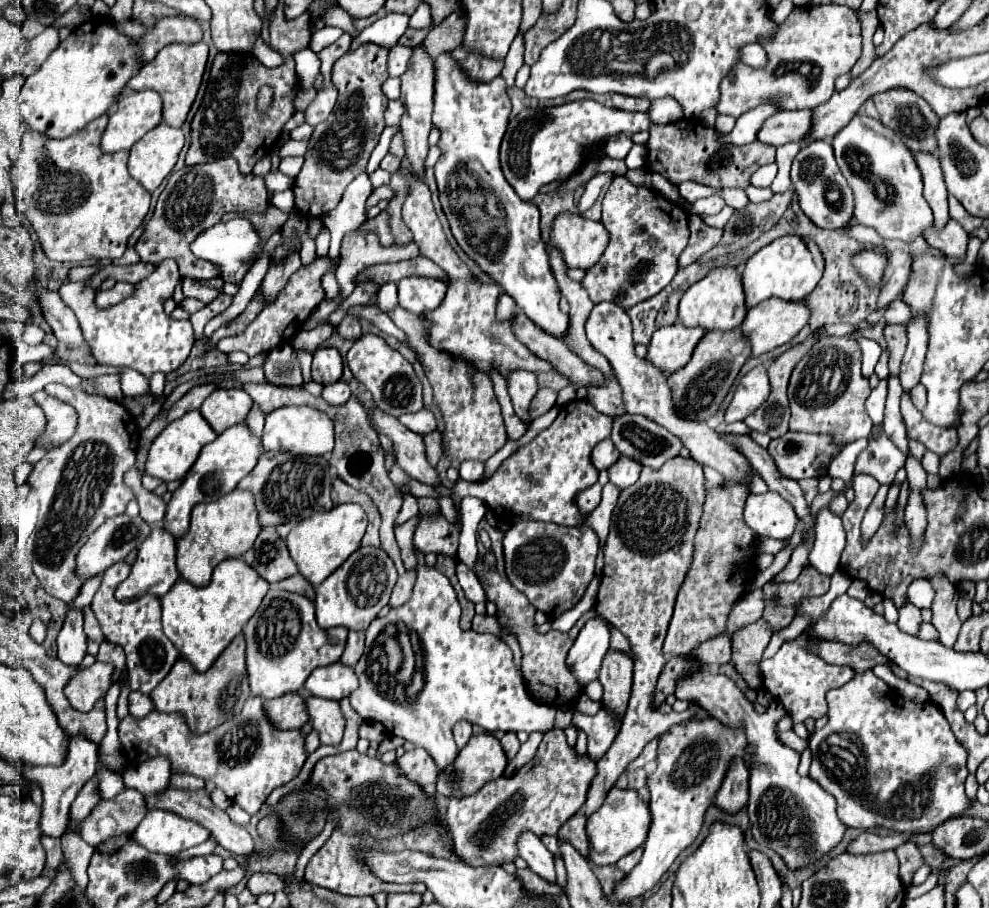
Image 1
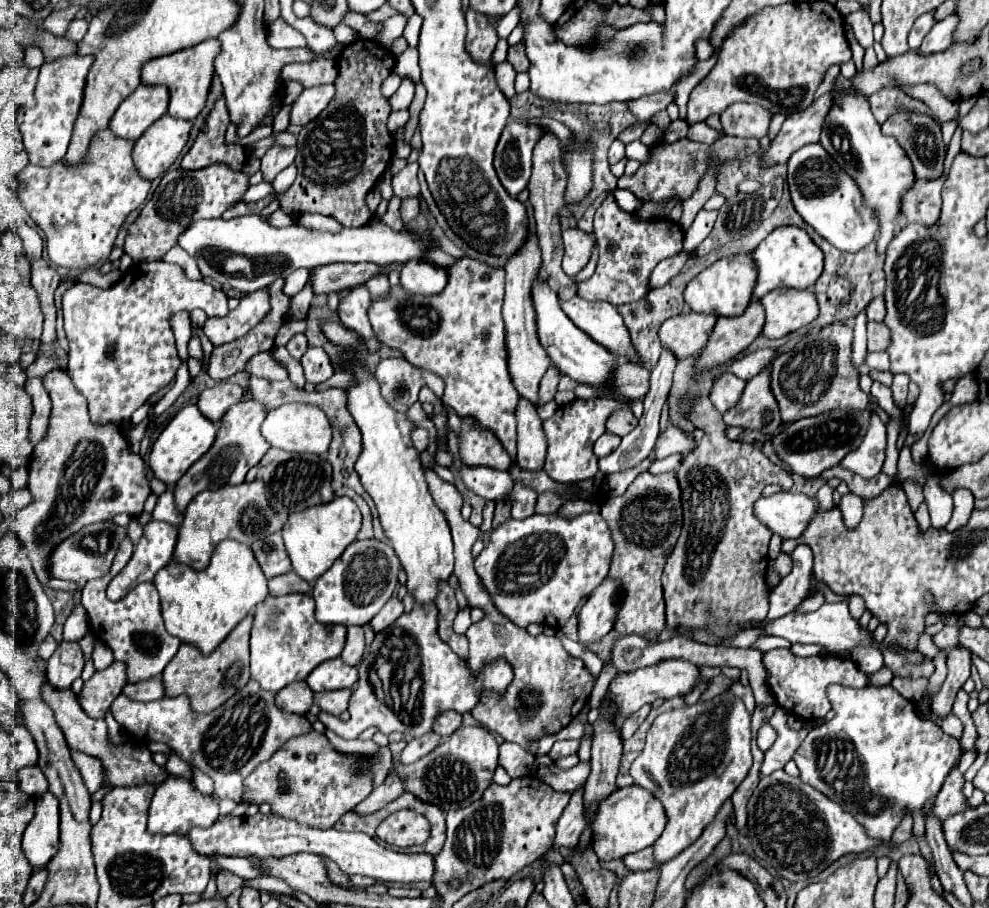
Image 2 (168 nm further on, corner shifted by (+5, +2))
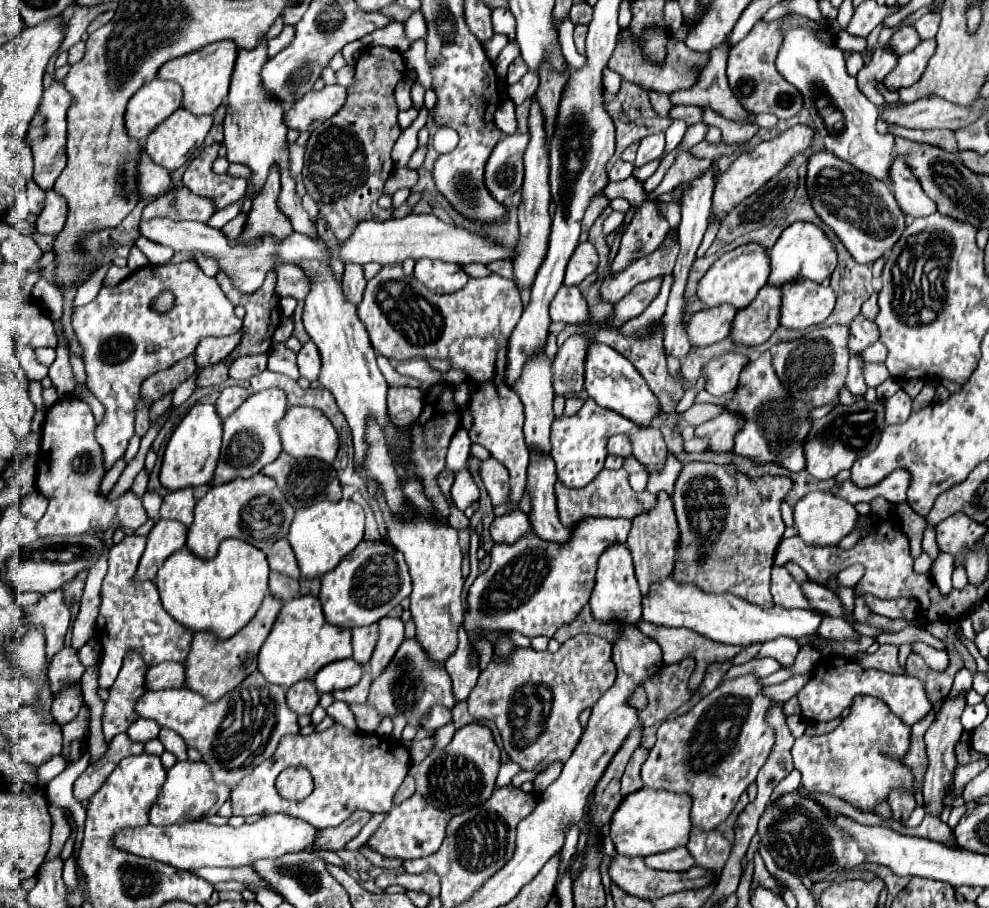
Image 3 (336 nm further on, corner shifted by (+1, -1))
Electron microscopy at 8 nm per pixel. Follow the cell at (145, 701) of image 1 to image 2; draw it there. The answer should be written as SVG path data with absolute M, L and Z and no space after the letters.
M160 676L156 680L146 680L146 682L140 682L140 684L126 684L122 694L130 700L136 700L136 702L150 702L150 700L158 700L162 698L162 682L160 682Z

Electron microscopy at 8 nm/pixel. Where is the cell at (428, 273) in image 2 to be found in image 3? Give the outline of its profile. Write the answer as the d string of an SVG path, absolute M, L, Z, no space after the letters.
M420 259L414 267L416 279L420 279L430 291L452 293L462 289L470 275L456 263L444 263L440 259Z

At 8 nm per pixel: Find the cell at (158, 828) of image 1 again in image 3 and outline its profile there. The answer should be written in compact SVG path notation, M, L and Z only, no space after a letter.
M178 761L166 777L166 783L148 811L150 823L168 825L168 823L188 823L198 821L206 815L216 815L216 811L230 797L230 787L226 783L216 783L212 771L204 761Z

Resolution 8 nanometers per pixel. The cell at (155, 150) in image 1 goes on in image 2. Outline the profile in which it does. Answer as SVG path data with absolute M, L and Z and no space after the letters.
M164 114L134 142L132 160L144 180L152 182L172 166L188 140L190 126L192 122L188 120L176 120L170 114Z

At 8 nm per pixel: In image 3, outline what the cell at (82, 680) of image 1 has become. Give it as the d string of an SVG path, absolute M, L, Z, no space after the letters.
M128 651L124 657L122 669L118 673L116 683L110 689L110 699L104 703L104 715L102 715L102 727L104 727L104 739L110 743L114 735L124 733L136 719L136 701L146 693L146 663L140 659L142 655L136 651Z

